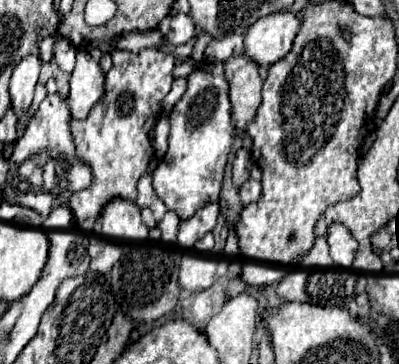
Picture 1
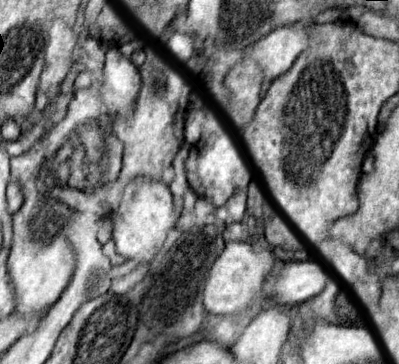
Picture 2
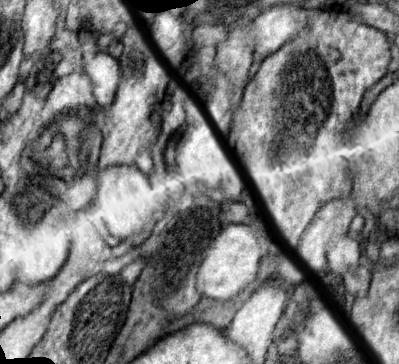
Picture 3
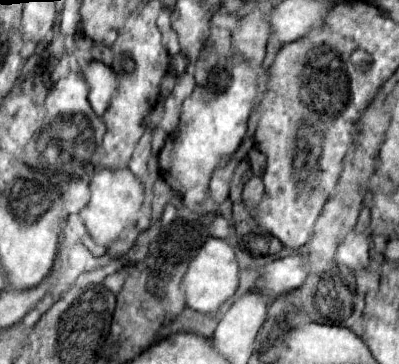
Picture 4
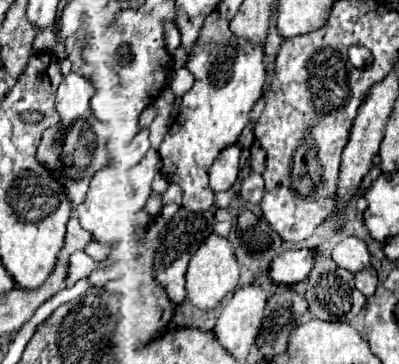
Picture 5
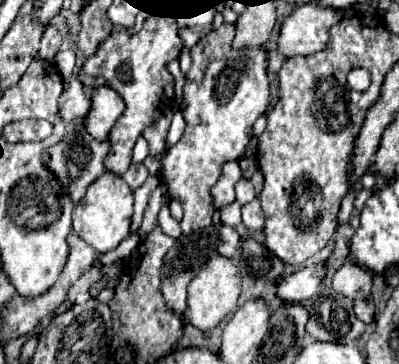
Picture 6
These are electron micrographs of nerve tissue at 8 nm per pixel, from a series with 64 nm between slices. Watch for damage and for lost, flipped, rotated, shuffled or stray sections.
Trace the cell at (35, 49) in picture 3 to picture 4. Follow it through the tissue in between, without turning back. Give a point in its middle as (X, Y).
(40, 9)

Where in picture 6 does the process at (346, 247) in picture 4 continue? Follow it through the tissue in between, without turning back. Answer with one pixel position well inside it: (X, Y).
(354, 281)

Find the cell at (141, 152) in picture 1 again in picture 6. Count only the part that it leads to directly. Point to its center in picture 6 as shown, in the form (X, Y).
(137, 66)

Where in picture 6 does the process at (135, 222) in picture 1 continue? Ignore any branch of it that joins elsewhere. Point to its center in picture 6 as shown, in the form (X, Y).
(103, 220)

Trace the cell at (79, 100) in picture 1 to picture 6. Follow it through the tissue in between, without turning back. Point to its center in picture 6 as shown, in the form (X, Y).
(107, 107)

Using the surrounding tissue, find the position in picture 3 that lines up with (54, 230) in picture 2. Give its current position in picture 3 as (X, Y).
(36, 216)

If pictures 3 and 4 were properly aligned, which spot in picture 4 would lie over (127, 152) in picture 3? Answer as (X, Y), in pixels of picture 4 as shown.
(121, 157)

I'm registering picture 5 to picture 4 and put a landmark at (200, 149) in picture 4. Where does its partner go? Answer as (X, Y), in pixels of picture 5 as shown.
(199, 144)

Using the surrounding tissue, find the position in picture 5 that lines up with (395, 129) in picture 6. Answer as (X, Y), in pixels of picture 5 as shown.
(396, 108)

